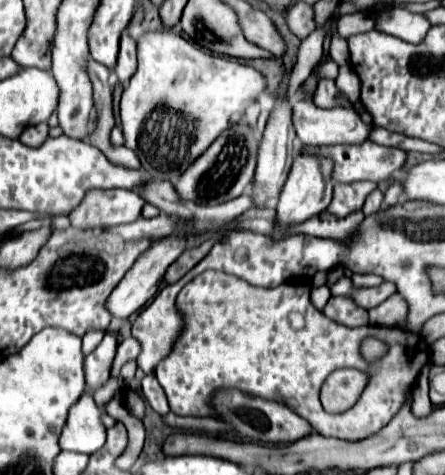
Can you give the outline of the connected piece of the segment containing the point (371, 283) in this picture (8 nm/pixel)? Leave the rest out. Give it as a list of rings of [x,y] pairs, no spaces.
[[[352,275],[352,281],[356,287],[378,287],[380,285],[378,275]]]

